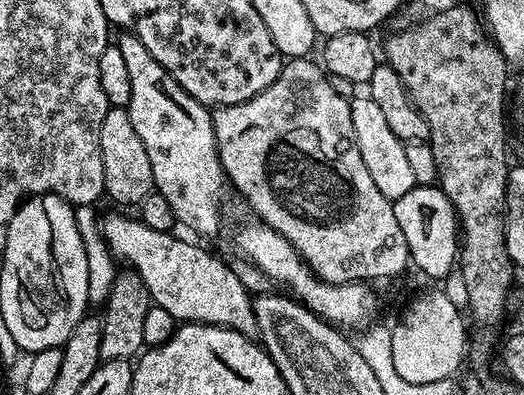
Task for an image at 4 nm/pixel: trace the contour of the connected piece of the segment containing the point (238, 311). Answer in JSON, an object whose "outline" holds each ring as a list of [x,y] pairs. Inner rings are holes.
{"outline":[[[112,210],[104,220],[100,232],[104,235],[104,244],[112,251],[116,260],[121,260],[121,265],[127,266],[131,271],[137,272],[146,286],[151,303],[155,307],[168,311],[178,322],[191,322],[193,324],[213,324],[241,332],[243,336],[252,338],[257,335],[256,315],[252,305],[253,297],[239,281],[237,274],[232,269],[231,263],[226,259],[219,260],[212,252],[191,244],[188,240],[175,240],[172,232],[150,230],[135,215],[123,216],[123,211]]]}

